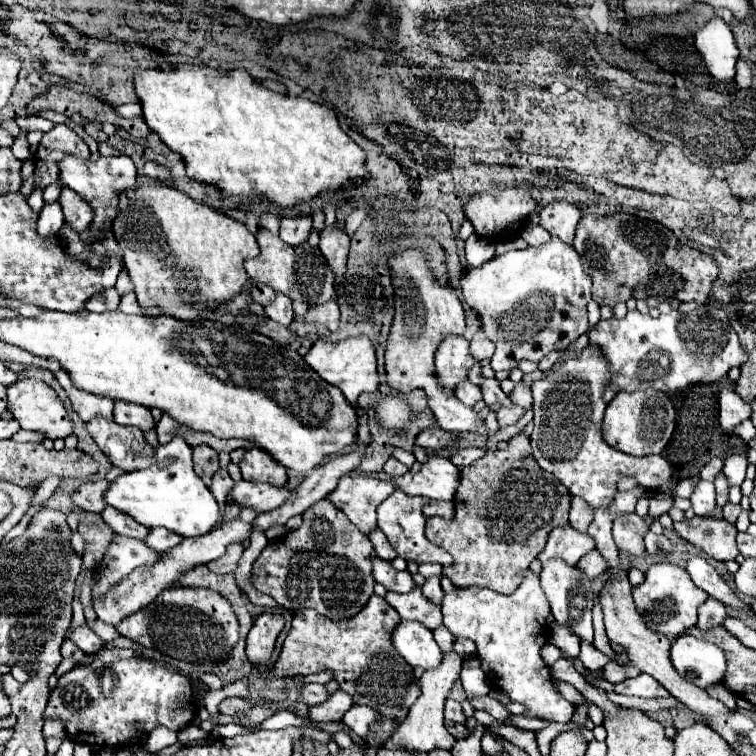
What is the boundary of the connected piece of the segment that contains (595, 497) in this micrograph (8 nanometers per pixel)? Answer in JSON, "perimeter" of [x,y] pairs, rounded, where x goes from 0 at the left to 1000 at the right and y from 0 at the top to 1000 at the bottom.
{"perimeter":[[[775,459],[765,467],[743,470],[743,475],[738,475],[733,485],[725,488],[714,504],[704,507],[704,522],[706,522],[706,570],[701,575],[704,602],[714,615],[714,620],[730,626],[746,644],[751,644],[757,657],[770,657],[783,673],[804,671],[810,665],[815,655],[815,642],[823,631],[839,631],[844,642],[849,642],[854,649],[870,649],[878,642],[878,636],[889,631],[889,618],[876,602],[833,604],[799,586],[794,575],[796,552],[802,541],[796,520],[807,496],[810,496],[807,483],[796,472],[796,467],[786,459]]]}

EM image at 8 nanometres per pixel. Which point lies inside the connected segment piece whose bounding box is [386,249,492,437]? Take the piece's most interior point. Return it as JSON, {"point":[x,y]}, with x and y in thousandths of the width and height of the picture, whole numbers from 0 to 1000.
{"point":[563,413]}

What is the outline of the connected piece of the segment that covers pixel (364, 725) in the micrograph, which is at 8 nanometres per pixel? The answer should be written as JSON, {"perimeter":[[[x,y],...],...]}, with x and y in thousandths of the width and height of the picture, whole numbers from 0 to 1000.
{"perimeter":[[[466,934],[454,947],[452,954],[476,975],[487,970],[488,959],[500,950],[500,943],[487,934]]]}

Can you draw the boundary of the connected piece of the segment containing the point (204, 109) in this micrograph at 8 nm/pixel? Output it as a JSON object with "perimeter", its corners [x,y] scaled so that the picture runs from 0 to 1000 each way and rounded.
{"perimeter":[[[235,86],[228,97],[193,91],[180,99],[177,112],[196,168],[206,173],[228,200],[241,205],[254,239],[283,245],[294,253],[294,261],[323,258],[339,269],[354,263],[368,276],[386,276],[421,258],[444,255],[489,237],[481,216],[484,202],[450,171],[444,149],[437,142],[399,128],[381,131],[378,126],[362,123],[339,110],[323,91],[302,94],[302,99],[267,86]]]}

